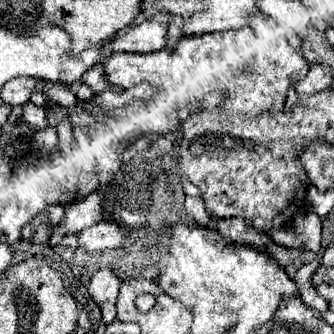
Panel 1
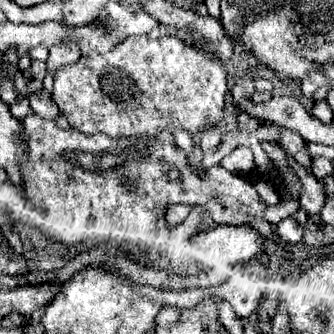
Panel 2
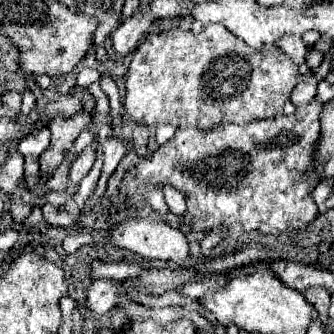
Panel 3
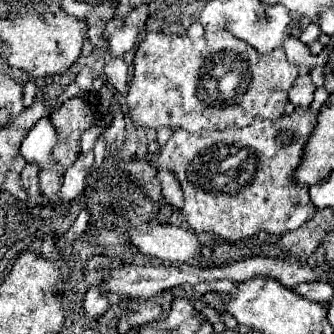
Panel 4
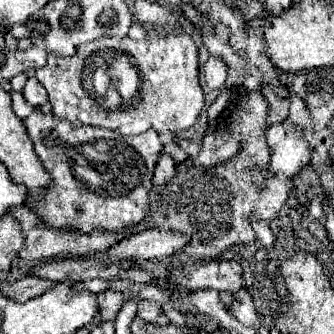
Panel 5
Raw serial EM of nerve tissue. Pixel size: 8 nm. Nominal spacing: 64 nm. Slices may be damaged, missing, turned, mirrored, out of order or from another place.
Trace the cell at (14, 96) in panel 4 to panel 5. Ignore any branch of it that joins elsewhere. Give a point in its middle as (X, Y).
(327, 88)

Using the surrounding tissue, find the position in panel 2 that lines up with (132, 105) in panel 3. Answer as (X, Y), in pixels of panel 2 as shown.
(218, 114)

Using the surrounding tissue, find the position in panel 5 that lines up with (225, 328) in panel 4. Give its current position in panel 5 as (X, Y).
(108, 328)

